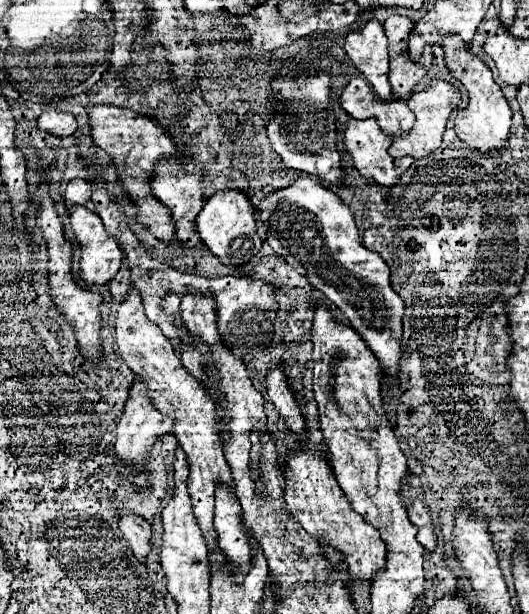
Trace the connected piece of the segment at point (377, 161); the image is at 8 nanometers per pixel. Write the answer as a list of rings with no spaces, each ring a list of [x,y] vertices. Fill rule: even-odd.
[[[348,119],[346,131],[344,131],[344,143],[346,143],[346,149],[352,155],[354,165],[360,171],[360,175],[366,181],[372,181],[372,183],[382,185],[382,187],[394,187],[394,185],[398,185],[400,179],[402,179],[402,175],[406,173],[406,169],[414,163],[412,157],[394,159],[394,157],[388,155],[388,147],[390,147],[392,139],[382,133],[382,129],[378,127],[376,119],[366,119],[366,121]]]

